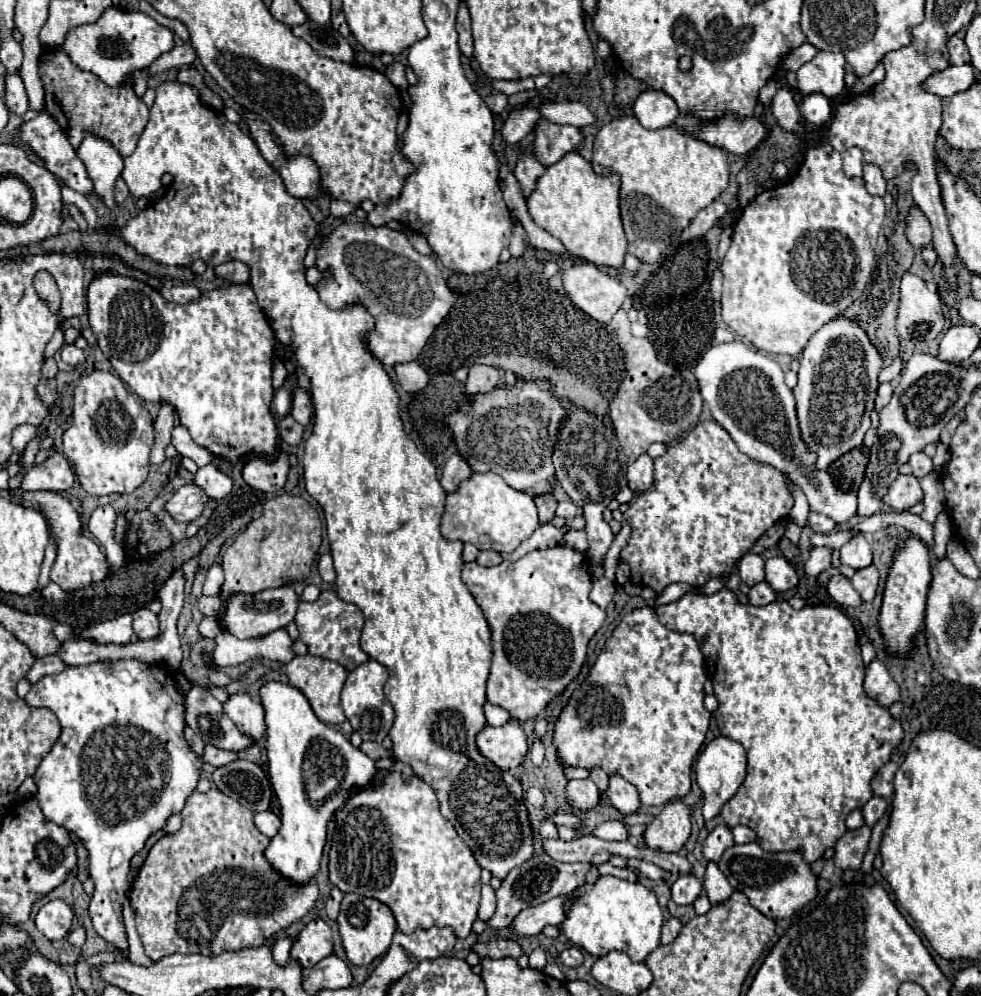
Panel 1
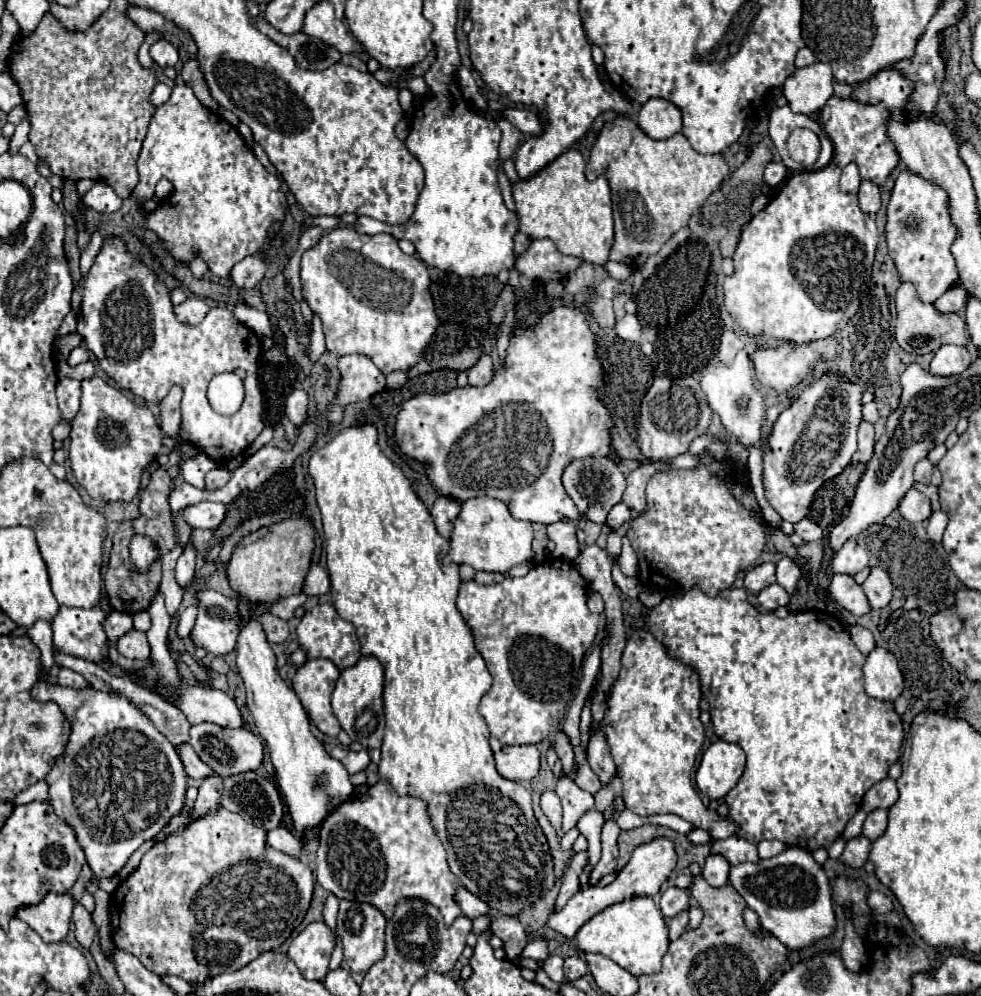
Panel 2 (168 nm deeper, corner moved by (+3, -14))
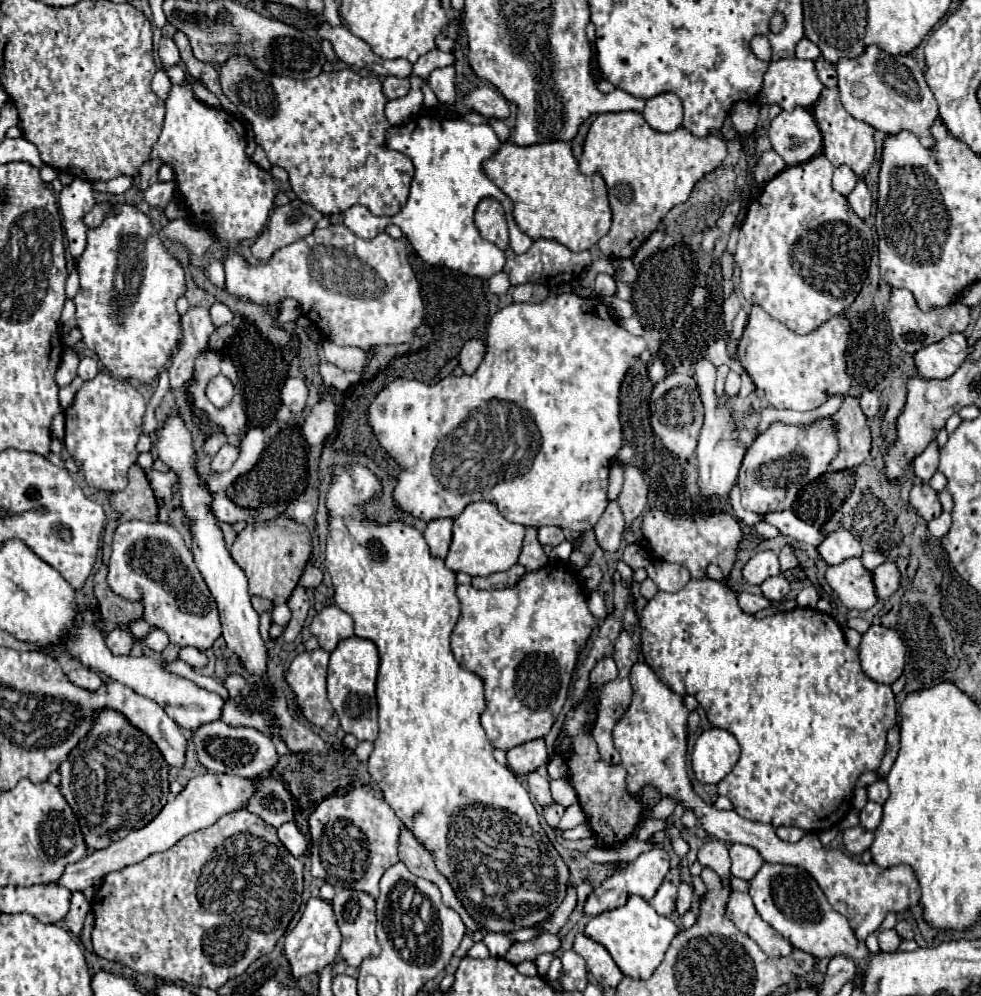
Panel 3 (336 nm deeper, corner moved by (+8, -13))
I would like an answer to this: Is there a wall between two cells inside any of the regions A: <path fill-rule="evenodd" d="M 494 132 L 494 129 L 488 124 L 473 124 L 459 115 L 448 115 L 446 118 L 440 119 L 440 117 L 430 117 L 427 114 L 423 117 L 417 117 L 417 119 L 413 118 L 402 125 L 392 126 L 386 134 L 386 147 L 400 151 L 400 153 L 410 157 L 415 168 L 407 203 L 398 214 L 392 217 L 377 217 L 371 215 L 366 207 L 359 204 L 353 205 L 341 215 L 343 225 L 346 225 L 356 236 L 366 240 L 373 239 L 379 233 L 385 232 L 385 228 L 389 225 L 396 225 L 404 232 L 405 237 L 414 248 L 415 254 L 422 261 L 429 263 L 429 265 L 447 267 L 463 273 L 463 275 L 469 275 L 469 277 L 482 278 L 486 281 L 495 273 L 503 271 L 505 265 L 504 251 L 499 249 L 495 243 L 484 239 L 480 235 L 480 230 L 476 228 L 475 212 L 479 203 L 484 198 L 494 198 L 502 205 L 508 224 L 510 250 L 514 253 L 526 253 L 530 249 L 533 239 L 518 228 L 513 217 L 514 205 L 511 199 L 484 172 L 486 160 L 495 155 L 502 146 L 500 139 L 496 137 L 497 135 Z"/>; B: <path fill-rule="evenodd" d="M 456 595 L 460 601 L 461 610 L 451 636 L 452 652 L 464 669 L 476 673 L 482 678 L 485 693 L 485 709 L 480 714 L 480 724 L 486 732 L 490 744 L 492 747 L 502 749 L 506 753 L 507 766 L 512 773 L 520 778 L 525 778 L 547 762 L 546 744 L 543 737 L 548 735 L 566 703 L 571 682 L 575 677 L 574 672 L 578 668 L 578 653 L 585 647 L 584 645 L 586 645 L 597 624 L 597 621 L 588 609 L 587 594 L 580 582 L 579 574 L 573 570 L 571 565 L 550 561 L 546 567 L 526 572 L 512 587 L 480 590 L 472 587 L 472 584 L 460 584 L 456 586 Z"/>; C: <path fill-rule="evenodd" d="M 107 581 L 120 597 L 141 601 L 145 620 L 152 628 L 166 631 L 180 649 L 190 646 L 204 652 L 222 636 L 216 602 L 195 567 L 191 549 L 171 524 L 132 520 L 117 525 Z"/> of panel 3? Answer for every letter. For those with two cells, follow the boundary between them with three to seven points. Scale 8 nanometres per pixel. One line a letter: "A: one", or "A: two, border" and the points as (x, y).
A: one
B: two, border (543, 738), (528, 740), (504, 751)
C: one

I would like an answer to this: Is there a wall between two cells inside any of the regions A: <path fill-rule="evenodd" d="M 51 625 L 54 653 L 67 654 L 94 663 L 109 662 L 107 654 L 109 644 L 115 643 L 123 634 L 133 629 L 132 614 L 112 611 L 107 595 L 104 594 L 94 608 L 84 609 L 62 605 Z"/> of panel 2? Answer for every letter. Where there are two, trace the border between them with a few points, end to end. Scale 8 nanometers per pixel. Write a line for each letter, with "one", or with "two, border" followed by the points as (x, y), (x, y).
A: two, border (111, 610), (103, 623), (106, 638), (110, 642)

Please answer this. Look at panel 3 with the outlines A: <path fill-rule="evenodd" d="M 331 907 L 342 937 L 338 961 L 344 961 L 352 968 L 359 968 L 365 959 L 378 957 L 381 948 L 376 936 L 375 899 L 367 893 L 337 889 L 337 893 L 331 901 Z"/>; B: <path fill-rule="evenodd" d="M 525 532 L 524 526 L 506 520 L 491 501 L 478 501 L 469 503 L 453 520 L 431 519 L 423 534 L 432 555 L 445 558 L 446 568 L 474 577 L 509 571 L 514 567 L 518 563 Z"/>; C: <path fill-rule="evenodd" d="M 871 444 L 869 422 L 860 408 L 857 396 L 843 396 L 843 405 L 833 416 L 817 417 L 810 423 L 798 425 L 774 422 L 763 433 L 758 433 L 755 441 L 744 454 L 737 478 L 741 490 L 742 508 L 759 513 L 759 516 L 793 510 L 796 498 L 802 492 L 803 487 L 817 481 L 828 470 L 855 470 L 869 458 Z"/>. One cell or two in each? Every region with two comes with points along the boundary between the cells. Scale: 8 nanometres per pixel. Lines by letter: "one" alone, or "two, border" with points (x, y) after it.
A: one
B: two, border (453, 520), (451, 541), (445, 557)
C: two, border (833, 415), (837, 424), (836, 436), (839, 450), (828, 466), (829, 469)

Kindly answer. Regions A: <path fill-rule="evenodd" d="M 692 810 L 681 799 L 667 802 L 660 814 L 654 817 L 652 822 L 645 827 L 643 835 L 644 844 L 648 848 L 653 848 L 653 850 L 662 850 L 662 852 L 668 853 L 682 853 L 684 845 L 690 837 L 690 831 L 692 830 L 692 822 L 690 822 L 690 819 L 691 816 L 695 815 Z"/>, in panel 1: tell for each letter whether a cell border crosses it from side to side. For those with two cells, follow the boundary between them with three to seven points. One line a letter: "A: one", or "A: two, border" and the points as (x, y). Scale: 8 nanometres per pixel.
A: one

